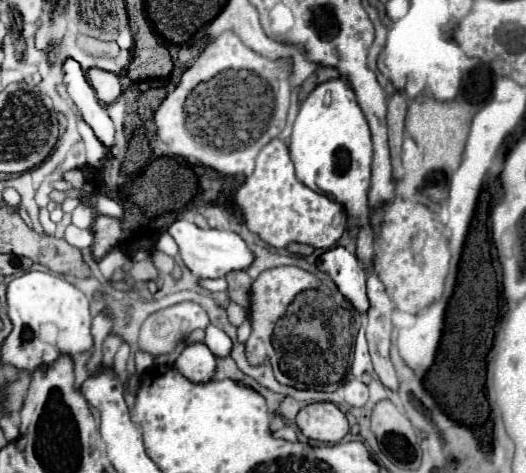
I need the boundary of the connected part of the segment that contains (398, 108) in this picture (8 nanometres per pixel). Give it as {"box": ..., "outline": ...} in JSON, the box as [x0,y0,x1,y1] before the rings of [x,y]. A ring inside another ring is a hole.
{"box":[388,91,406,173],"outline":[[[394,91],[394,95],[388,101],[388,141],[390,141],[390,153],[392,153],[392,165],[394,173],[400,169],[400,147],[404,139],[404,117],[406,117],[406,99],[402,93]]]}

